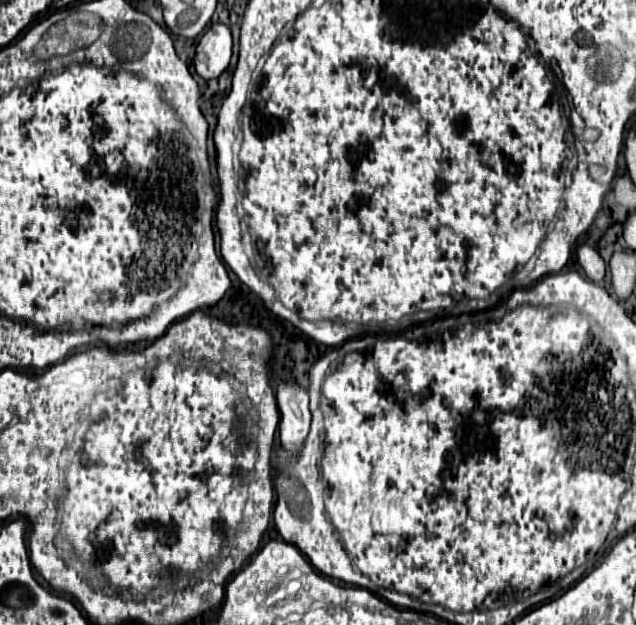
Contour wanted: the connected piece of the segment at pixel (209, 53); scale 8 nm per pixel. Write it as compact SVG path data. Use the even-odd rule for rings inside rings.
M221 22L211 24L197 44L197 54L193 60L197 74L205 80L223 74L229 66L231 50L233 50L233 36L229 26Z

